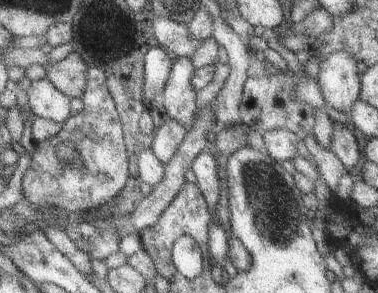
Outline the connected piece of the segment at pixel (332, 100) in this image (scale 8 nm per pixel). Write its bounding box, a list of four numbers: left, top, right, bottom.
[316,51,360,113]

